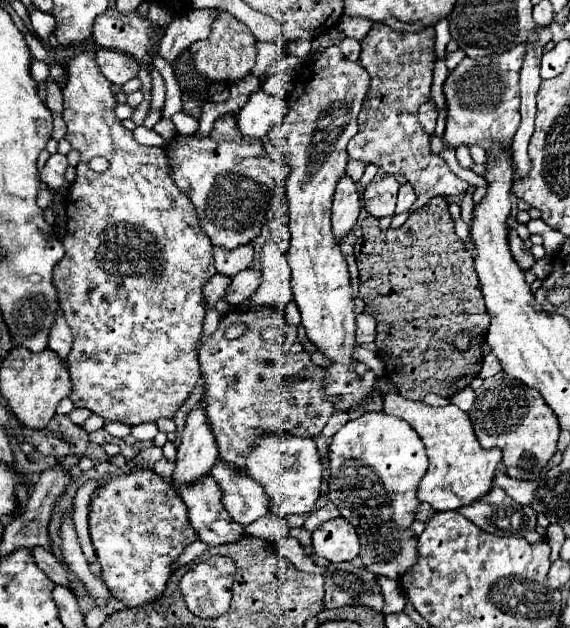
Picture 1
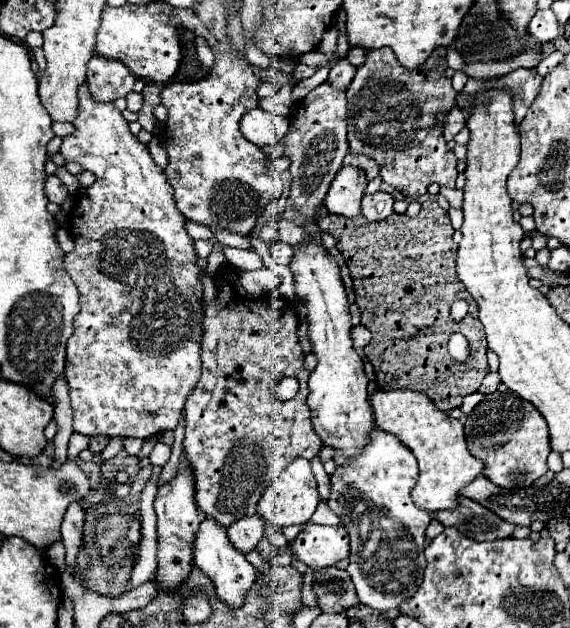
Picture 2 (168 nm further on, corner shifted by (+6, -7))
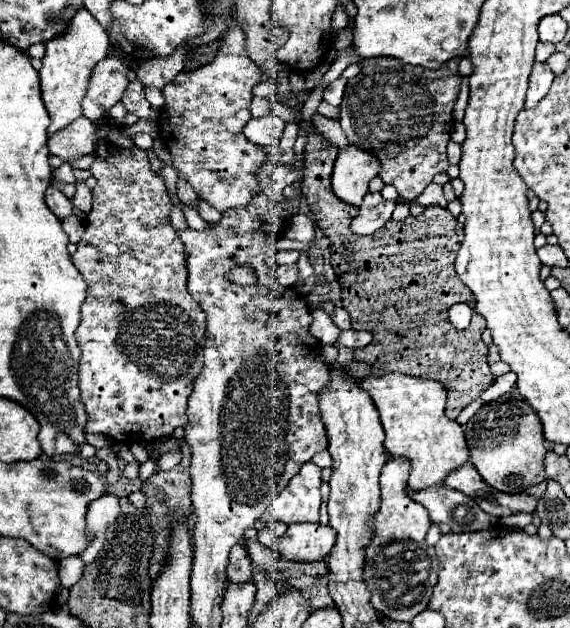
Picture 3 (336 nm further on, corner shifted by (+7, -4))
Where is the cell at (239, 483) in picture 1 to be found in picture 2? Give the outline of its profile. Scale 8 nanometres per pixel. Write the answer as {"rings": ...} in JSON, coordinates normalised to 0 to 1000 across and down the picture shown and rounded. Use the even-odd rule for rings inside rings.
{"rings":[[[433,822],[426,828],[409,831],[409,838],[402,838],[398,854],[405,860],[405,866],[423,879],[433,882],[440,879],[458,854],[461,854],[461,825],[458,822]]]}

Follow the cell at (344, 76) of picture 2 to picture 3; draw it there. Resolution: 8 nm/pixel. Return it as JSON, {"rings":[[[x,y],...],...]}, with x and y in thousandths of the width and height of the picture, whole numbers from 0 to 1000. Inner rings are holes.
{"rings":[[[604,123],[586,126],[586,129],[568,142],[568,161],[575,161],[579,167],[596,167],[600,151],[604,151],[604,139],[607,139],[607,126],[604,126]]]}

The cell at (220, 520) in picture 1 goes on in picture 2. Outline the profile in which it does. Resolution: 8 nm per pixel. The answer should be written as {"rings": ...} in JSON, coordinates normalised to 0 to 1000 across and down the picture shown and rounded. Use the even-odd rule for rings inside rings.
{"rings":[[[360,825],[349,838],[349,847],[342,857],[342,876],[339,876],[339,898],[370,920],[377,933],[377,946],[391,952],[391,959],[402,968],[419,968],[430,962],[430,949],[451,920],[451,908],[440,895],[433,895],[426,882],[419,882],[419,876],[409,873],[409,866],[398,857],[398,847],[370,825]]]}

